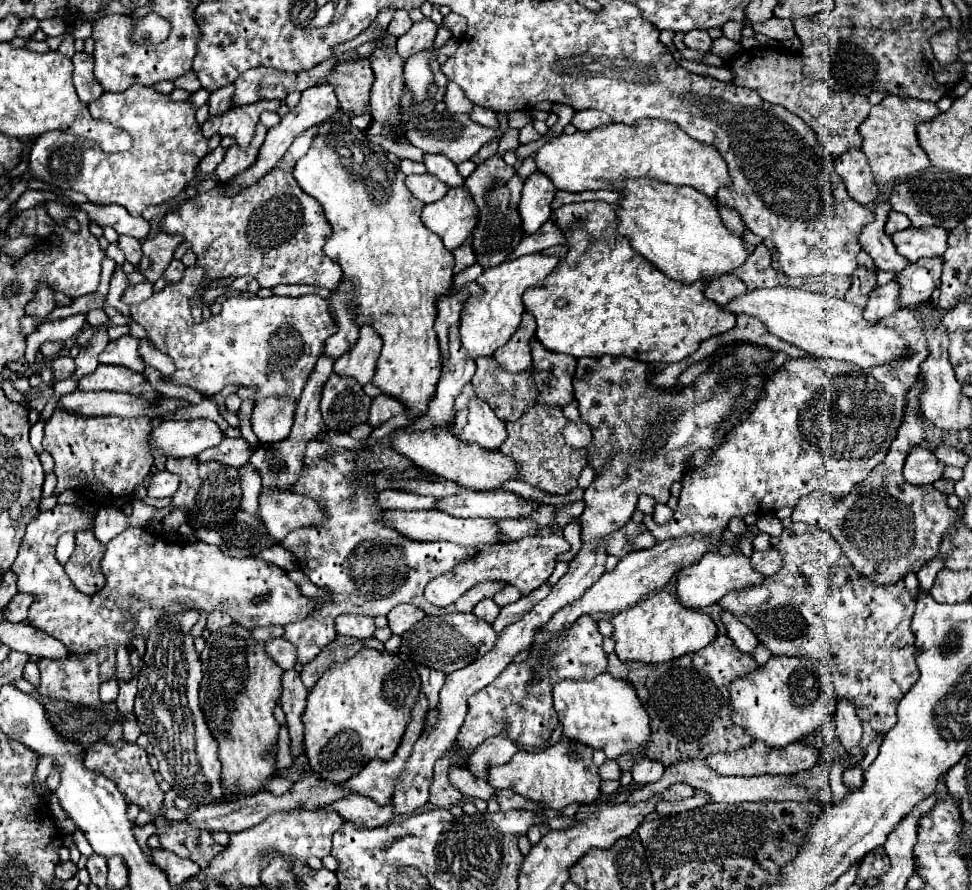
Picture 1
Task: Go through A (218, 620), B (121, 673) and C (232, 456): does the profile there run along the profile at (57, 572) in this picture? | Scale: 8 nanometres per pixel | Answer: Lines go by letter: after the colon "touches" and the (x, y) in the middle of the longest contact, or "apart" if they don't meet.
A: touches (224, 613)
B: touches (122, 646)
C: apart

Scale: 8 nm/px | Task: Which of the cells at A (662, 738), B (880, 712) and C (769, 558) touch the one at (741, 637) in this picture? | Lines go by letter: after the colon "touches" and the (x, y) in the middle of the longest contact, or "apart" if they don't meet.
A: touches (736, 646)
B: touches (743, 624)
C: apart

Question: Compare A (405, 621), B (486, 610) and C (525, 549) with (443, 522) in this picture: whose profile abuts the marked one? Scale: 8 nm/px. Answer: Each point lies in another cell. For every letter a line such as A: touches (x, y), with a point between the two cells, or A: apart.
A: apart
B: apart
C: touches (491, 544)

